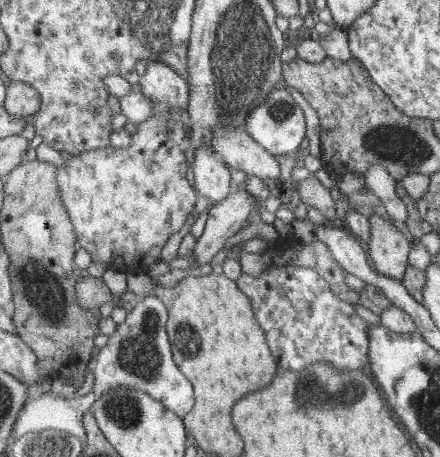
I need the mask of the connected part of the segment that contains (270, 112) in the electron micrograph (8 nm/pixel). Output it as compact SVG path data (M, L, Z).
M282 87L275 88L269 99L261 107L252 111L245 128L257 143L263 145L274 155L286 154L293 157L301 153L308 141L305 110L295 102L291 92Z

